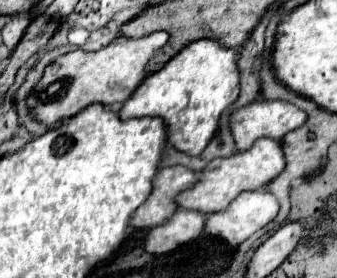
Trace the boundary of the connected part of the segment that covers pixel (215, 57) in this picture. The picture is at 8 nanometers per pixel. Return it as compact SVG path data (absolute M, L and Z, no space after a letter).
M216 40L192 42L190 46L186 46L186 50L180 50L170 62L166 62L166 66L162 66L162 70L152 72L150 78L146 78L146 82L142 86L138 86L138 90L130 96L130 102L124 102L118 116L122 120L158 116L166 124L166 142L170 146L174 146L178 152L198 156L198 154L202 154L206 144L212 140L212 136L218 128L222 110L232 106L232 102L238 98L240 88L238 88L236 60L238 60L238 50L224 48Z

